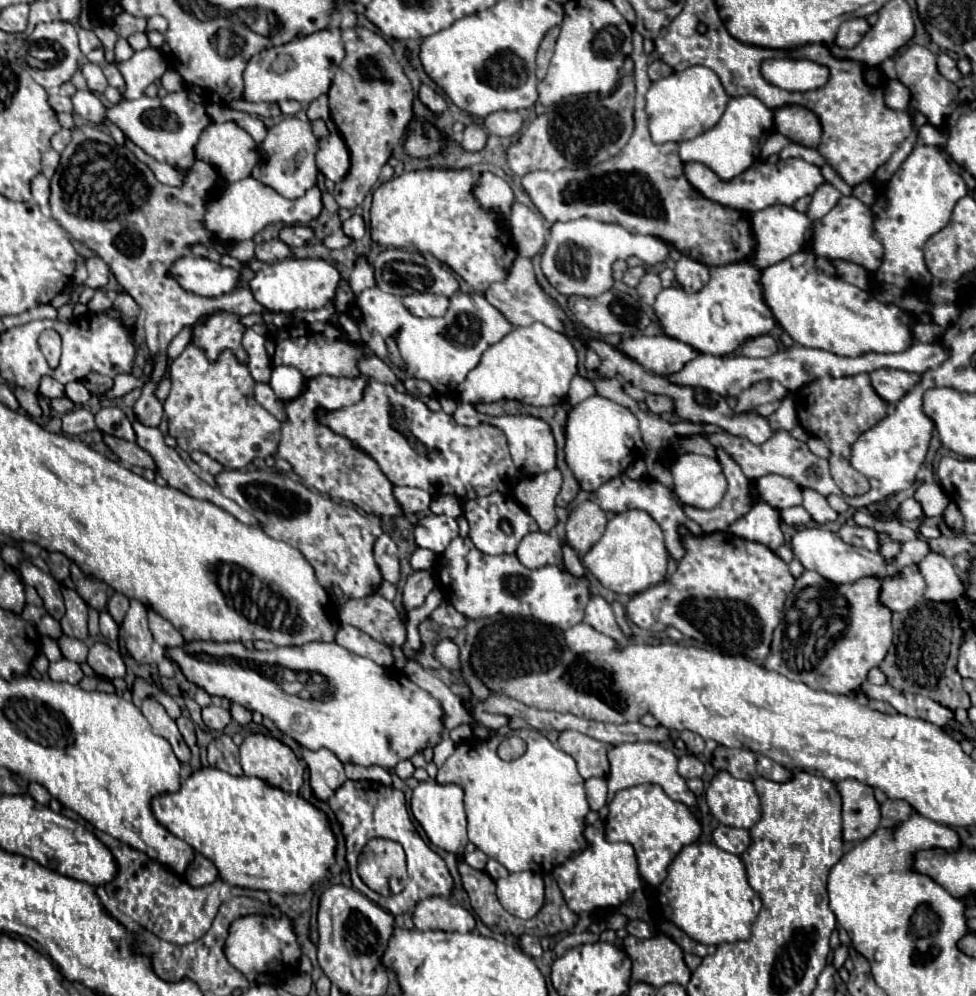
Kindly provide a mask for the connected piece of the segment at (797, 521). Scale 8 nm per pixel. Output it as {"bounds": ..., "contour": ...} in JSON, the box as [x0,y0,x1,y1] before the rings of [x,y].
{"bounds":[781,507,811,527],"contour":[[[791,507],[791,509],[781,511],[781,521],[787,525],[793,525],[793,527],[803,527],[811,521],[811,517],[803,507]]]}

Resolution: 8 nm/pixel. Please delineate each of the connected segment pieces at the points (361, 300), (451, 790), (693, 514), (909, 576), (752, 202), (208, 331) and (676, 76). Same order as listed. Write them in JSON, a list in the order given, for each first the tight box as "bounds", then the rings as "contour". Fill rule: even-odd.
[{"bounds":[351,287,511,392],"contour":[[[371,287],[371,289],[365,289],[361,295],[357,295],[355,305],[351,309],[351,319],[359,327],[361,341],[367,347],[371,347],[373,353],[379,359],[383,359],[401,381],[409,377],[423,379],[431,383],[437,391],[445,389],[445,391],[455,392],[459,383],[463,383],[463,379],[467,377],[467,373],[479,363],[481,353],[489,345],[501,341],[511,331],[509,321],[493,305],[489,305],[483,295],[461,293],[461,291],[457,291],[451,297],[451,305],[443,317],[421,319],[411,315],[403,307],[399,297],[383,293],[379,287]],[[393,333],[395,333],[395,343],[401,351],[401,357],[407,365],[405,371],[393,367],[387,359],[385,339],[391,337]]]},{"bounds":[411,781,467,855],"contour":[[[435,781],[419,783],[413,789],[411,813],[423,827],[425,835],[435,847],[441,847],[453,855],[463,855],[467,845],[467,819],[463,811],[463,789],[457,785],[439,785]]]},{"bounds":[683,451,755,533],"contour":[[[717,451],[717,457],[719,457],[723,473],[729,481],[729,489],[727,489],[723,501],[715,509],[709,509],[709,511],[695,509],[695,507],[683,507],[685,515],[691,521],[695,521],[703,529],[703,533],[727,531],[729,523],[735,523],[755,503],[755,499],[751,495],[751,481],[743,475],[739,465],[725,451]]]},{"bounds":[879,567,925,611],"contour":[[[899,567],[899,573],[891,579],[881,581],[881,595],[879,601],[889,607],[891,611],[909,611],[913,609],[919,601],[923,601],[923,591],[925,591],[925,581],[915,567]]]},{"bounds":[685,159,825,213],"contour":[[[779,159],[777,163],[755,163],[751,165],[747,171],[743,171],[741,175],[737,175],[737,179],[731,181],[723,181],[717,177],[717,173],[713,173],[707,165],[703,163],[685,163],[685,175],[689,179],[689,183],[707,199],[717,201],[725,207],[743,211],[743,213],[753,213],[753,211],[761,211],[769,205],[793,205],[797,199],[813,195],[815,189],[819,185],[825,183],[821,169],[817,165],[811,165],[803,159]]]},{"bounds":[193,313,247,363],"contour":[[[217,313],[217,315],[203,317],[195,323],[193,343],[207,353],[211,363],[215,363],[217,355],[223,349],[231,349],[241,363],[247,363],[247,353],[241,347],[243,331],[245,325],[241,325],[237,315]]]},{"bounds":[645,65,729,143],"contour":[[[701,65],[687,67],[685,71],[671,73],[659,81],[653,81],[645,95],[645,111],[649,115],[649,133],[653,143],[687,141],[709,131],[723,115],[729,95],[721,87],[721,81],[713,71]]]}]

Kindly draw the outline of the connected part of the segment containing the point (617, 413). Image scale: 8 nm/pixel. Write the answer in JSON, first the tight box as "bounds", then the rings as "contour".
{"bounds":[565,395,639,491],"contour":[[[591,395],[569,411],[565,425],[567,467],[583,491],[595,491],[599,485],[625,471],[625,463],[635,451],[639,439],[637,417],[627,407],[601,395]]]}

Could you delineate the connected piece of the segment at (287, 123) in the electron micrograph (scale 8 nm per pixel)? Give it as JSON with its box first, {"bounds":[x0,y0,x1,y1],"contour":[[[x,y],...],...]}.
{"bounds":[253,117,317,199],"contour":[[[285,117],[283,121],[279,121],[277,125],[273,125],[273,127],[267,131],[267,137],[265,137],[263,143],[261,143],[259,163],[257,163],[255,169],[253,169],[253,177],[255,177],[257,181],[273,187],[279,195],[283,195],[283,197],[287,197],[287,199],[297,199],[297,197],[305,195],[305,191],[311,189],[311,187],[317,183],[317,167],[315,167],[315,161],[313,161],[315,149],[317,149],[317,137],[311,133],[309,121],[301,121],[299,117]]]}

